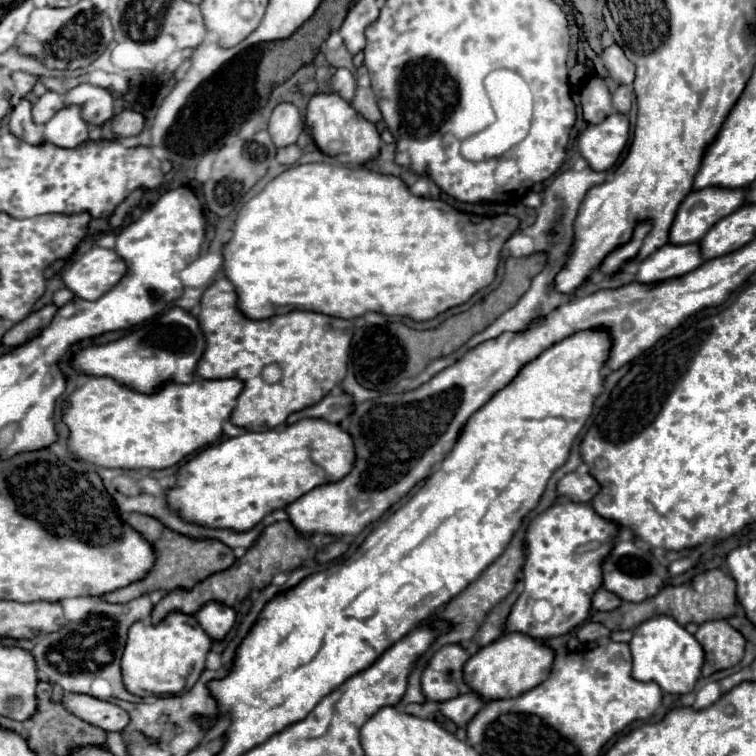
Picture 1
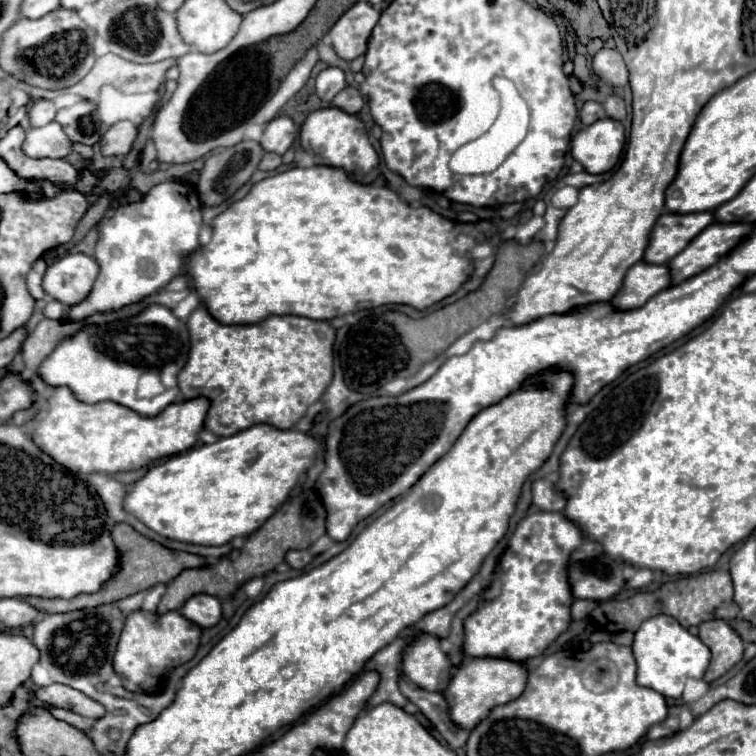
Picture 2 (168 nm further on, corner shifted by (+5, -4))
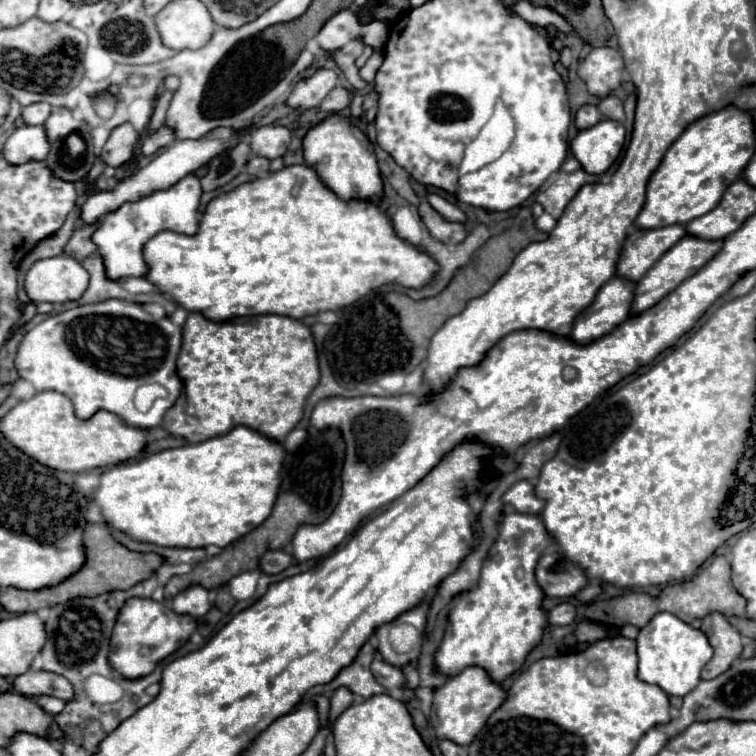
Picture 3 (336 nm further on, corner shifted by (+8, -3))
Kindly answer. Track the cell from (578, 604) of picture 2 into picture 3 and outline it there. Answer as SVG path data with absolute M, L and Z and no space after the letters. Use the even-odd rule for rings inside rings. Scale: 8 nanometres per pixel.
M562 602L548 612L548 622L556 624L556 626L572 624L574 618L576 618L576 606L572 602Z

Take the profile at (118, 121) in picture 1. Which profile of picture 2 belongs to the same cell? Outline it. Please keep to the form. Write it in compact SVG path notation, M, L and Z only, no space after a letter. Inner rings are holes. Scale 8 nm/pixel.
M119 121L103 133L99 145L103 155L127 155L135 137L137 137L137 127L131 121Z

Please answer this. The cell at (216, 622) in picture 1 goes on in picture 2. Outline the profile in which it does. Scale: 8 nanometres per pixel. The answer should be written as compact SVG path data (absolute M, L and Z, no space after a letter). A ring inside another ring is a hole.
M193 595L183 607L181 613L189 619L195 621L199 627L209 629L221 621L221 601L211 595Z

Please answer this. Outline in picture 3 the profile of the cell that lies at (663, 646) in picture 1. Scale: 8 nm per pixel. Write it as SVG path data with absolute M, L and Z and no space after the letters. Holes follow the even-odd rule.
M670 612L656 614L638 634L638 678L660 686L670 696L686 696L700 682L700 672L712 658L712 646L702 630L692 628Z

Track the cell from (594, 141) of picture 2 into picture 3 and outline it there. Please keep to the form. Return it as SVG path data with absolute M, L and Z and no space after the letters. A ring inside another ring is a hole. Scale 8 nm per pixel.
M602 120L588 130L580 130L570 150L590 174L604 174L623 151L626 130L620 122Z

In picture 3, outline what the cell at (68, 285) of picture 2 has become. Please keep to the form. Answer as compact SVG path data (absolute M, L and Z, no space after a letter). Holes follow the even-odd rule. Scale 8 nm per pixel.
M66 253L34 262L24 278L24 290L32 302L78 300L86 288L88 272Z

